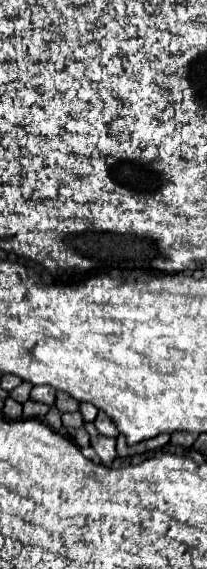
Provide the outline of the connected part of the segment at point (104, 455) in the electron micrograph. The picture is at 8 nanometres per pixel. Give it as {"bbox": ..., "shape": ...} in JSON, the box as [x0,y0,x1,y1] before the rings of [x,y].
{"bbox":[93,436,115,464],"shape":[[[99,436],[97,438],[97,442],[93,444],[93,448],[95,448],[95,452],[97,452],[97,456],[105,462],[105,464],[109,464],[113,458],[115,458],[115,438],[109,438],[109,436]]]}

